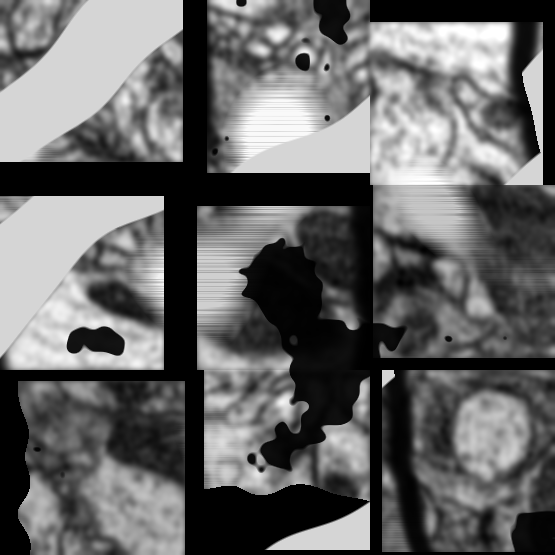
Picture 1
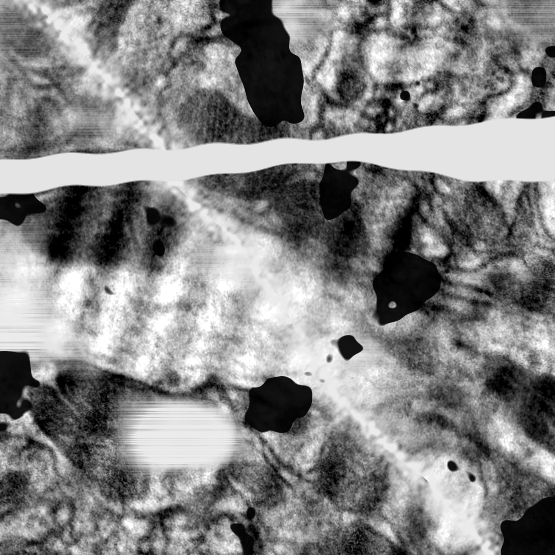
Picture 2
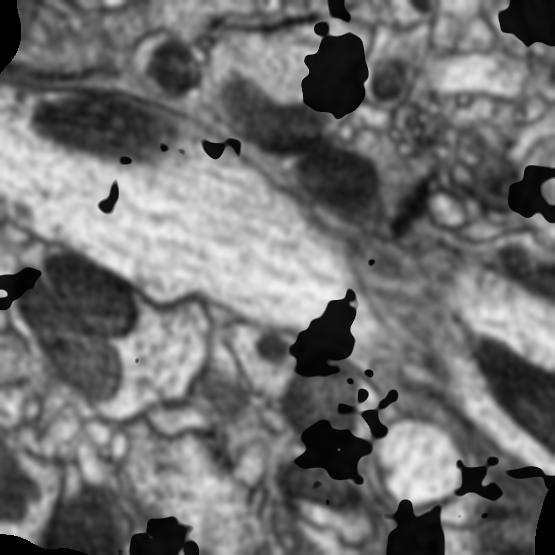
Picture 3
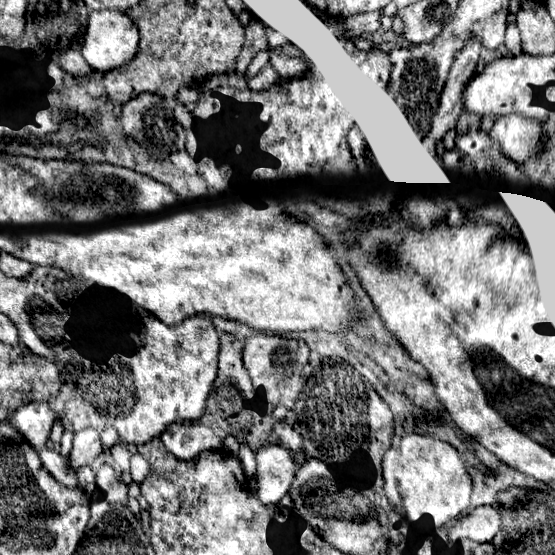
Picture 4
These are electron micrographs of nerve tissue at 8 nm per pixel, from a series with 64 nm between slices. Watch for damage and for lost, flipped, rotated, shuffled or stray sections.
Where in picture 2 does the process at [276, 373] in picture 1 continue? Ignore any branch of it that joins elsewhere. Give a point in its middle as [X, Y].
[63, 512]

